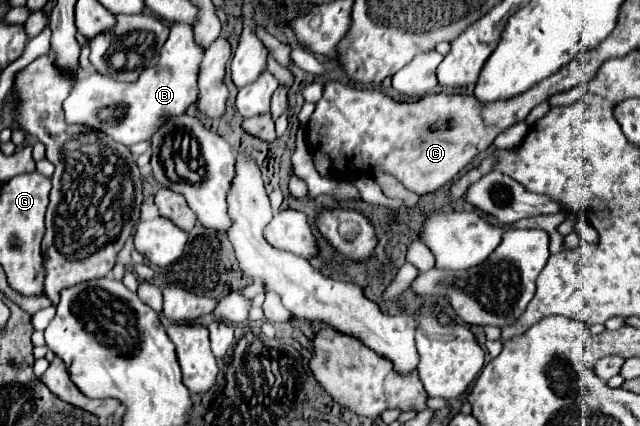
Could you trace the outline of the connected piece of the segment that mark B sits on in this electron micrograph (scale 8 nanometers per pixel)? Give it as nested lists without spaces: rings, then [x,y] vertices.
[[[173,23],[169,39],[161,49],[161,59],[155,67],[143,69],[135,83],[113,81],[101,73],[79,77],[63,101],[65,121],[69,125],[87,125],[113,137],[113,141],[131,147],[139,141],[147,141],[153,131],[165,121],[163,117],[181,115],[199,93],[197,77],[203,59],[203,49],[195,43],[193,29],[183,23]]]

